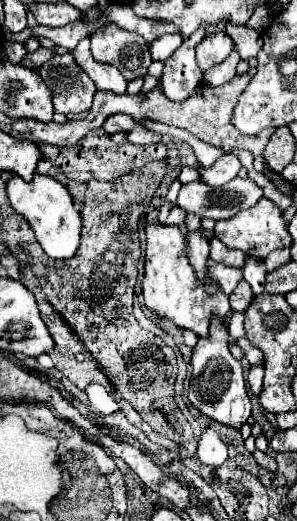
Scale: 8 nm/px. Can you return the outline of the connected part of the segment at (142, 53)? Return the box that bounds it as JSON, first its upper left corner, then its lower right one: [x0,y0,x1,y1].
[91,25,153,81]

